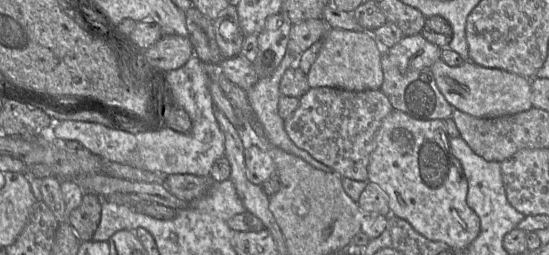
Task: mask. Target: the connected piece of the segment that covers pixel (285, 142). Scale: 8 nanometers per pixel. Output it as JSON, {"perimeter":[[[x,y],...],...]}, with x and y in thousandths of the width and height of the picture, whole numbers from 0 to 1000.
{"perimeter":[[[528,204],[519,208],[503,275],[470,314],[470,322],[448,357],[455,412],[470,471],[477,486],[488,553],[517,588],[550,620],[576,663],[592,675],[608,675],[605,659],[570,620],[559,592],[546,584],[526,541],[517,502],[517,471],[506,447],[506,400],[512,376],[508,357],[510,314],[519,278],[541,247],[543,224]]]}

